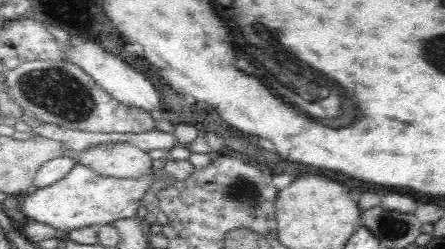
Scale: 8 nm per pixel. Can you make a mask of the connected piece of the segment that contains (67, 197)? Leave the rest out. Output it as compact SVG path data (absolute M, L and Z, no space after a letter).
M74 166L64 178L33 194L23 195L18 206L20 219L29 219L56 230L70 232L94 225L111 225L115 220L134 217L141 206L141 198L153 186L153 173L137 179L112 178L96 174L88 166Z

